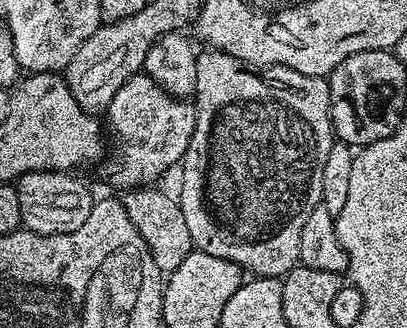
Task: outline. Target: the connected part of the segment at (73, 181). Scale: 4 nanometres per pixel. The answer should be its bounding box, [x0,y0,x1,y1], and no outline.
[17,169,96,235]

